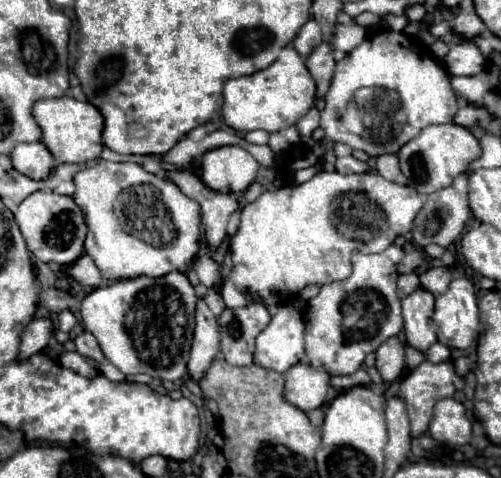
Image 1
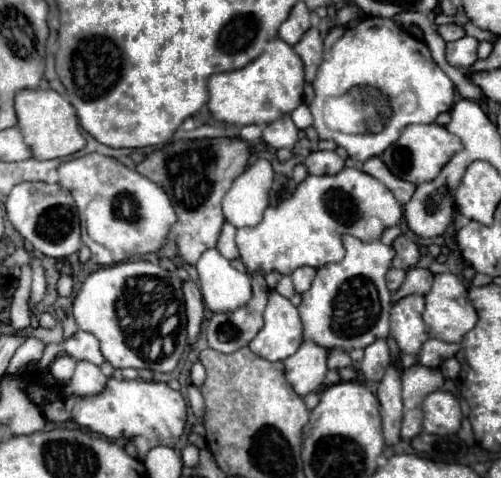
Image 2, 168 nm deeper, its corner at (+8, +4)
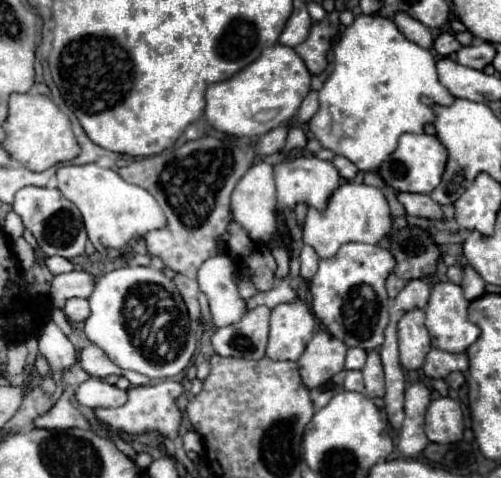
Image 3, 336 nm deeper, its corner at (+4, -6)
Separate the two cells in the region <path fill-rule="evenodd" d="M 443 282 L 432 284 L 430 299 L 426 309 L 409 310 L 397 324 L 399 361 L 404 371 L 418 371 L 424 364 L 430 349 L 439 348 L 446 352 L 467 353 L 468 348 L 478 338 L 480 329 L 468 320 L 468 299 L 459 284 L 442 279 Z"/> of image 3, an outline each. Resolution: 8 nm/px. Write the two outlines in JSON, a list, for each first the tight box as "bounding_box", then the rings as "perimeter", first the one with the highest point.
[{"bounding_box":[425,279,480,353],"perimeter":[[[442,279],[443,282],[432,284],[430,299],[428,299],[425,312],[425,326],[431,338],[431,346],[446,352],[467,353],[468,348],[478,338],[480,329],[468,320],[468,299],[463,294],[459,284]]]},{"bounding_box":[397,309,431,371],"perimeter":[[[424,309],[409,310],[397,324],[399,361],[404,371],[418,371],[430,353],[431,338],[425,326]]]}]

